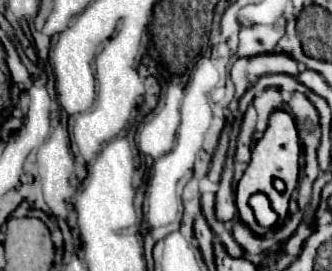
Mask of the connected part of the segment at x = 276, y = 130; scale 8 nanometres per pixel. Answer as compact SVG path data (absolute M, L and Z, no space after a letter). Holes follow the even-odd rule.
M275 110L271 116L269 116L269 126L265 130L265 134L261 136L261 140L257 140L255 148L253 148L253 156L251 156L251 162L247 166L247 170L243 172L239 184L237 184L237 194L235 194L235 204L237 204L237 210L239 210L239 216L241 220L255 232L255 234L265 234L269 228L263 228L257 224L255 216L253 216L253 210L249 206L249 198L257 192L263 192L269 200L271 200L271 206L273 210L279 214L279 224L283 224L285 216L287 216L287 208L289 208L289 200L291 200L291 194L297 186L297 180L299 180L299 154L301 154L301 144L299 144L299 136L297 136L297 126L295 126L295 120L291 114L287 114L285 110ZM279 178L283 180L285 184L285 192L277 192L275 186L273 186L273 180Z

